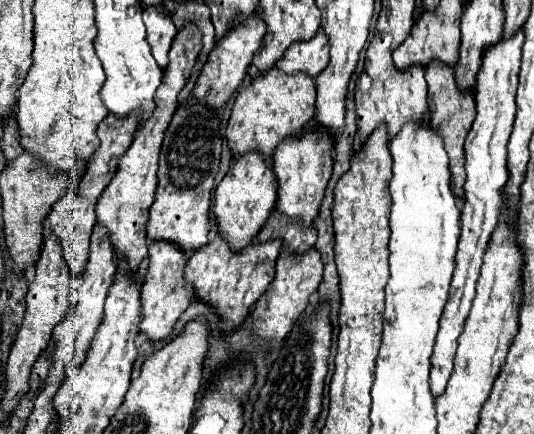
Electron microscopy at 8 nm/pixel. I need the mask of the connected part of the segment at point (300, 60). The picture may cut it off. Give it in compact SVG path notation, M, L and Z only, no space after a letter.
M319 30L311 40L299 40L291 44L283 58L277 62L277 68L281 68L287 74L293 72L307 72L309 76L319 76L325 66L329 64L329 38L323 30Z

